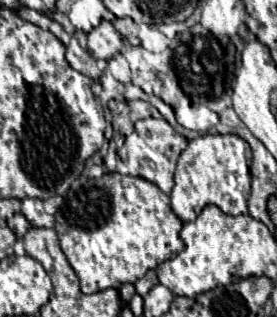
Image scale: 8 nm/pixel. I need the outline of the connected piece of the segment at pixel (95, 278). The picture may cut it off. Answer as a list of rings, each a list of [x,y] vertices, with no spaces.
[[[108,172],[98,180],[86,180],[80,188],[72,188],[60,210],[56,212],[56,234],[60,246],[74,268],[80,290],[84,294],[94,294],[106,288],[120,288],[126,282],[136,282],[148,270],[154,270],[162,262],[176,256],[184,244],[180,240],[182,220],[170,208],[170,196],[166,196],[156,184],[136,176],[122,176],[118,172]]]

